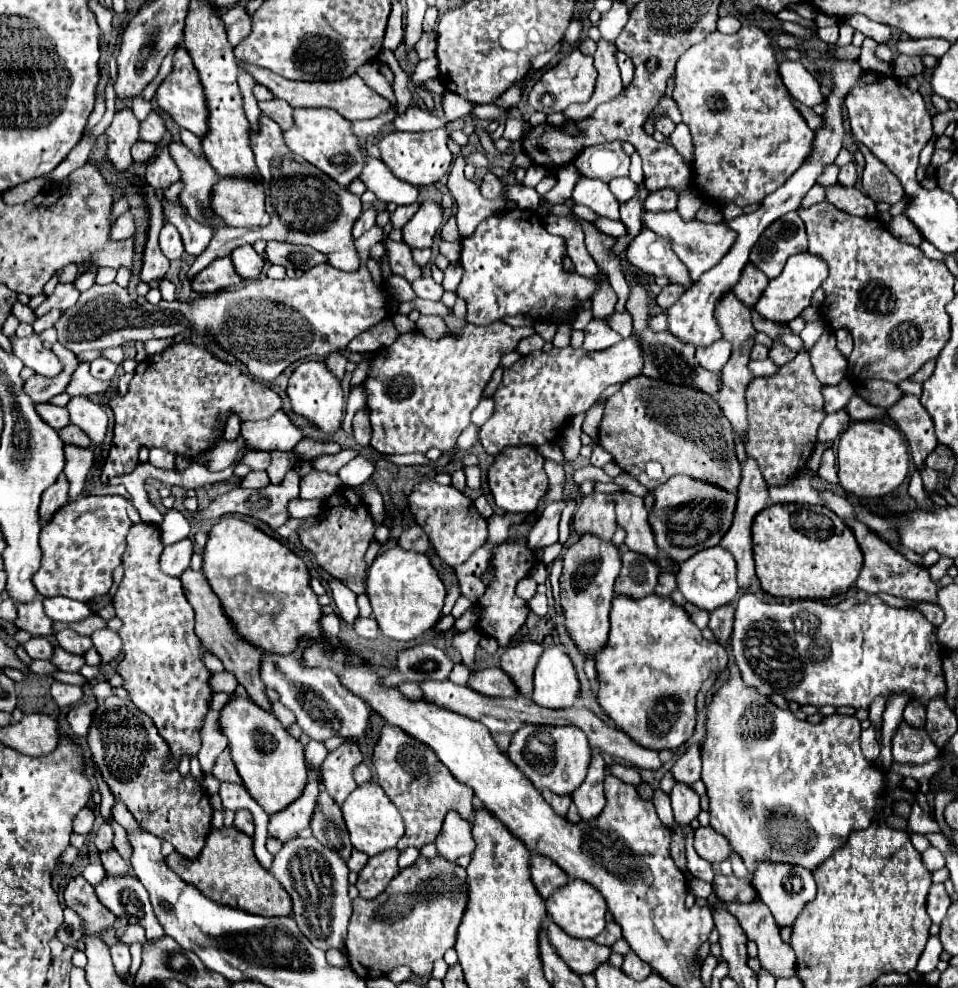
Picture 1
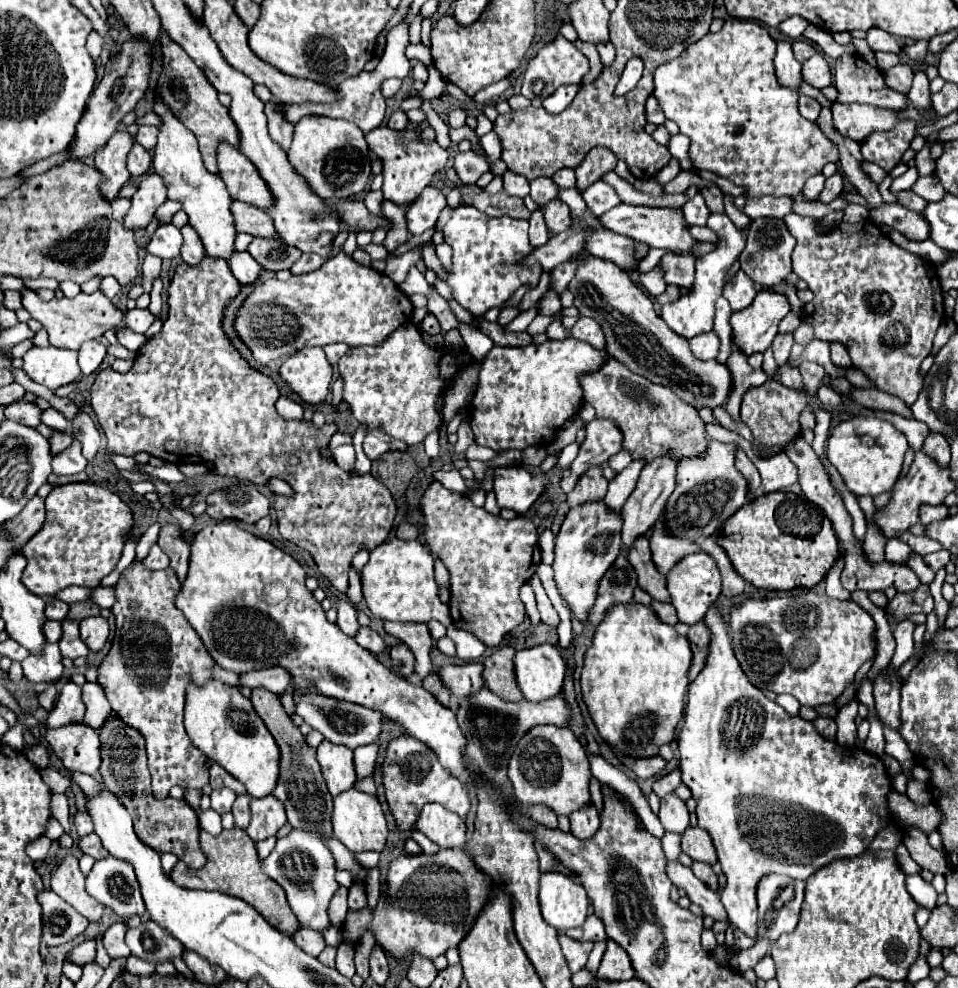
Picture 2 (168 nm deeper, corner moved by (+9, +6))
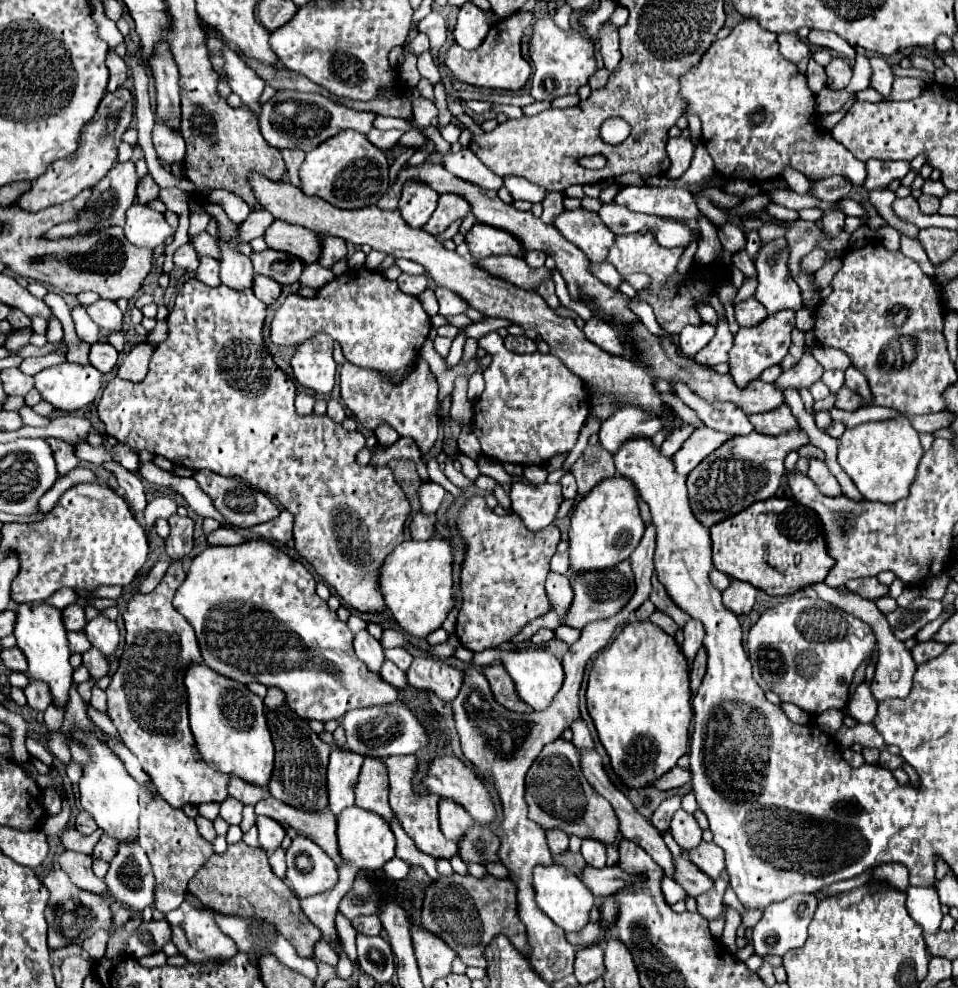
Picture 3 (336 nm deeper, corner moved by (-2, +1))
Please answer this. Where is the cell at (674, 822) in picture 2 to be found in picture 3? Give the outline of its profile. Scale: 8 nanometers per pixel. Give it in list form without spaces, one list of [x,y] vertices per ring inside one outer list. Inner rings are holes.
[[[677,810],[677,814],[671,820],[671,834],[683,850],[693,850],[695,846],[701,844],[703,830],[699,828],[693,814],[687,814],[685,810]]]

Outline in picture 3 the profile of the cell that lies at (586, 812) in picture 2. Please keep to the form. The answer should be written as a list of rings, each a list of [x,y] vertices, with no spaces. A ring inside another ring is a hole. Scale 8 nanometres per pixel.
[[[583,840],[581,854],[583,854],[587,866],[593,866],[593,868],[603,868],[605,866],[607,858],[605,858],[605,846],[601,846],[601,842]]]

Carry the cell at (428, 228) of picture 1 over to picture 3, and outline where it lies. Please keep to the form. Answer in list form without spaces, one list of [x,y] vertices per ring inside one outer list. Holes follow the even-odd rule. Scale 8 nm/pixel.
[[[441,194],[437,210],[433,212],[431,220],[425,224],[425,232],[439,236],[443,234],[453,222],[463,220],[471,212],[469,202],[459,194]]]

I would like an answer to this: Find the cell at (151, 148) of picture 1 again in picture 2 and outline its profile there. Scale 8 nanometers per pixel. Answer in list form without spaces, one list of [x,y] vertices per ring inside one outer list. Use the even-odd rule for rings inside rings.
[[[134,143],[130,153],[128,153],[128,171],[130,171],[130,175],[134,175],[134,177],[144,175],[150,169],[150,163],[152,163],[152,157],[150,157],[148,149]]]

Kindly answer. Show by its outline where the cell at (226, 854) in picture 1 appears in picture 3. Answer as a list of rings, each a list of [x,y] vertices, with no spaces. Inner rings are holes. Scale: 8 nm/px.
[[[239,842],[229,846],[225,854],[213,854],[205,868],[199,868],[199,872],[189,880],[189,892],[197,896],[205,908],[211,908],[219,914],[259,918],[273,924],[275,930],[293,944],[301,958],[313,958],[313,948],[321,940],[321,930],[313,926],[301,912],[295,892],[271,872],[267,854],[263,850]]]

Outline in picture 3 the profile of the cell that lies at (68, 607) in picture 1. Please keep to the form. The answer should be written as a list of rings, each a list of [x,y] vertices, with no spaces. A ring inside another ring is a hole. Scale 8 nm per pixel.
[[[71,604],[63,610],[63,622],[65,622],[65,628],[71,630],[71,632],[79,632],[85,628],[87,620],[85,620],[85,612],[79,604]]]

